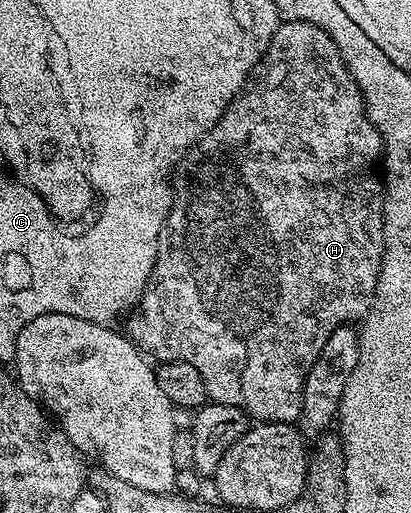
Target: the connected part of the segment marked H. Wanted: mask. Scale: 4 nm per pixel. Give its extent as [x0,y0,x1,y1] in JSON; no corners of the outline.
[125,21,383,424]

